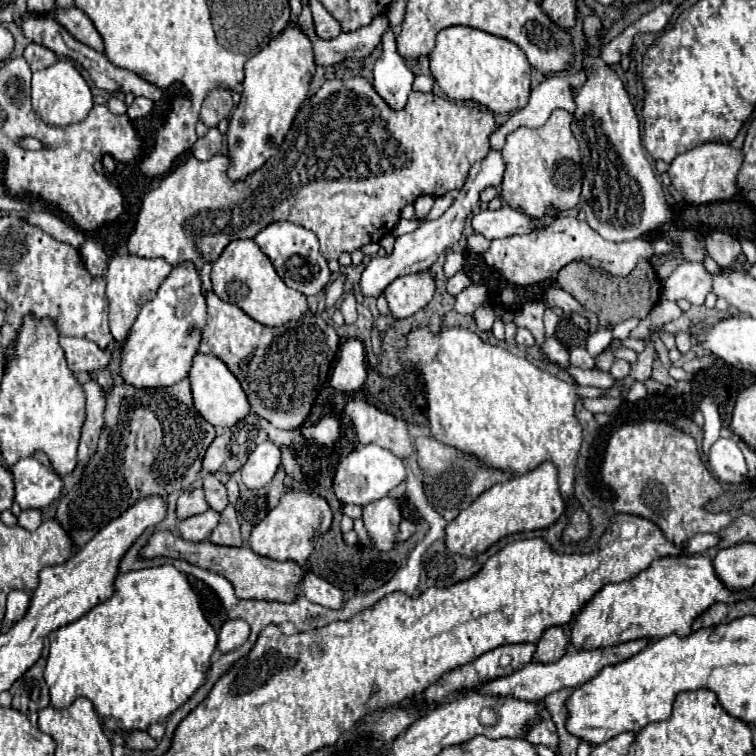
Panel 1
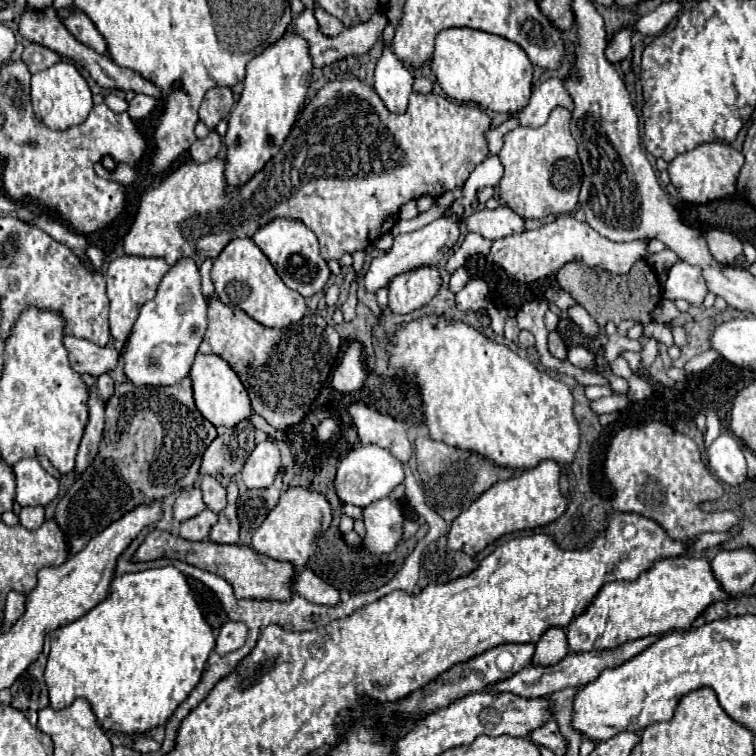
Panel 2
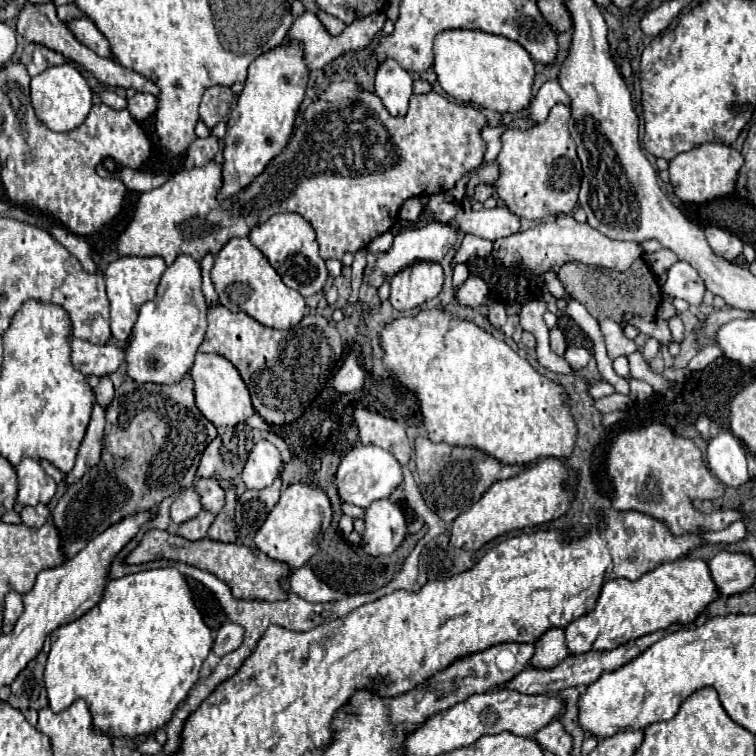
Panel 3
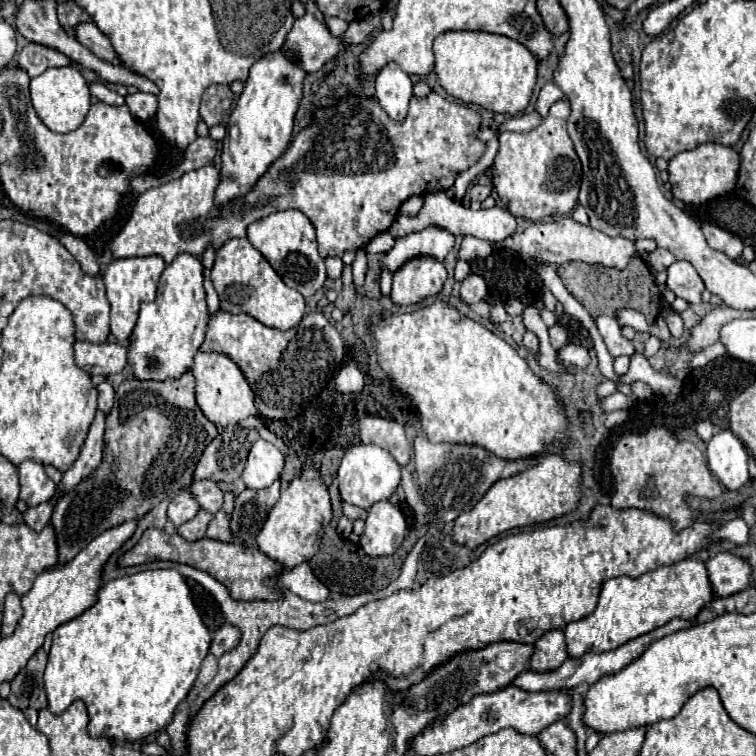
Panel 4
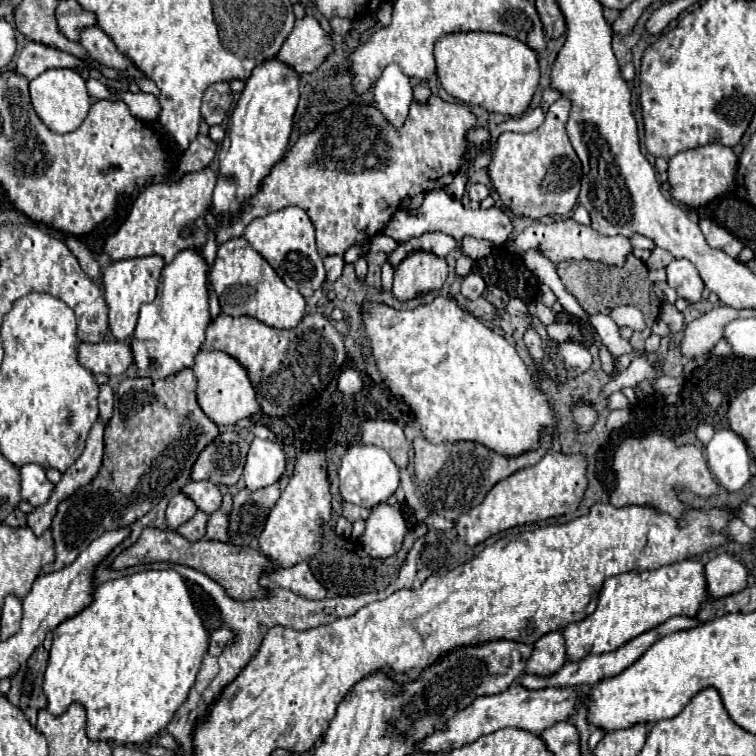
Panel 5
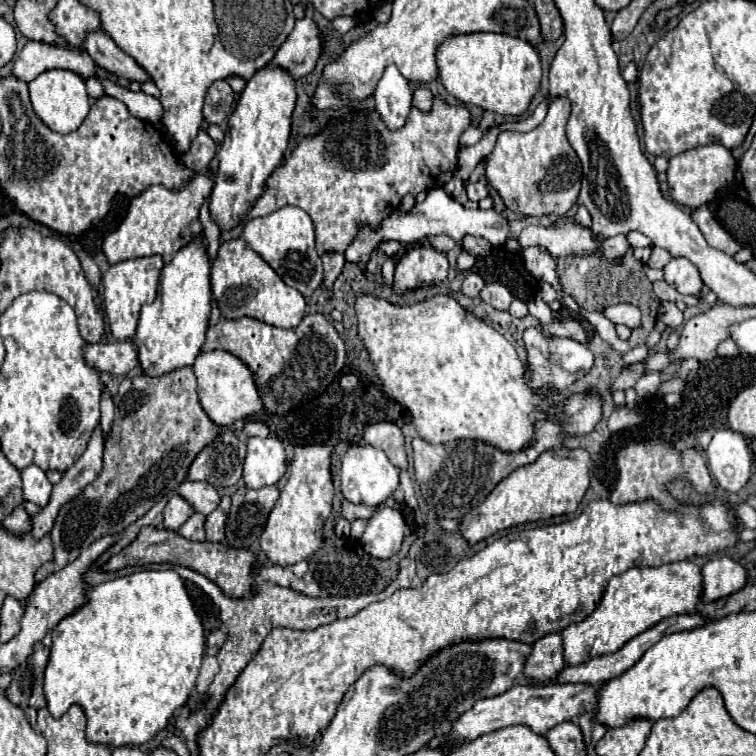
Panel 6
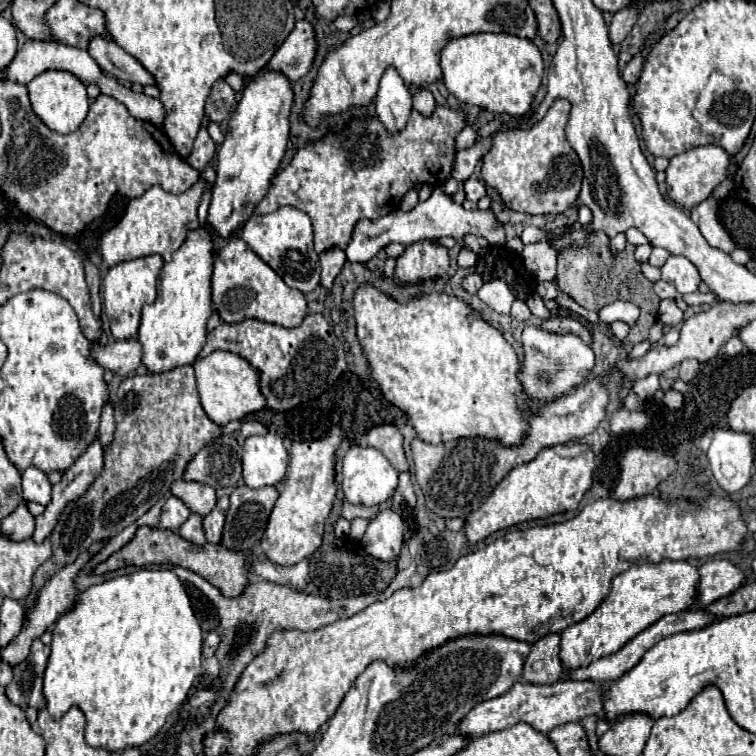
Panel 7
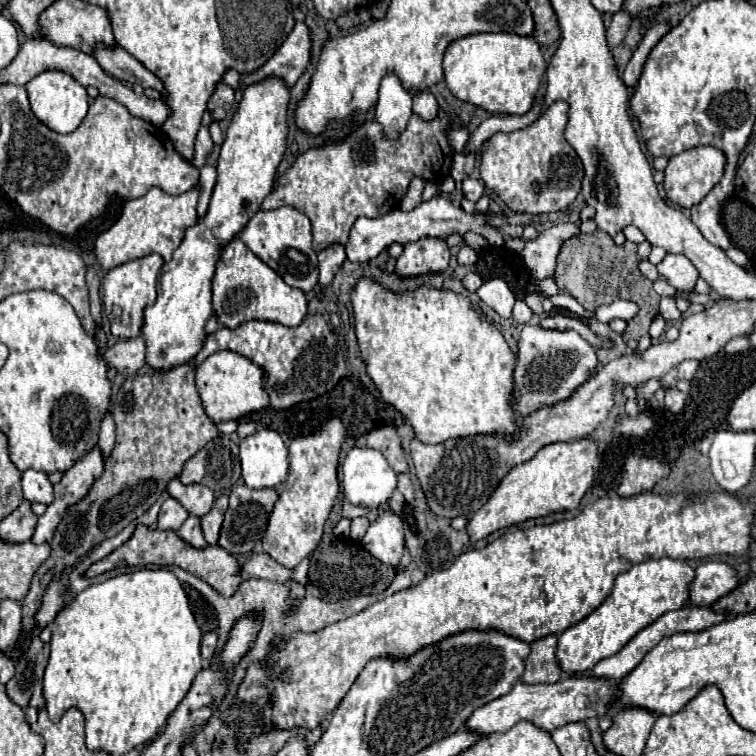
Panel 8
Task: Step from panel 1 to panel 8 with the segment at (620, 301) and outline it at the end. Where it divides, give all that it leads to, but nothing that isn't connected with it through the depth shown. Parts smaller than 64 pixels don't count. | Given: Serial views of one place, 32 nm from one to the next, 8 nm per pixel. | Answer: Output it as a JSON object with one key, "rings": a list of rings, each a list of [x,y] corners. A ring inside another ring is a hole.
{"rings":[[[600,230],[594,234],[572,236],[570,240],[562,244],[554,278],[556,278],[558,290],[574,296],[586,310],[594,310],[618,298],[634,302],[638,306],[638,314],[630,320],[626,334],[630,332],[630,338],[640,340],[648,332],[650,322],[658,314],[660,296],[652,288],[652,280],[640,274],[636,252],[638,252],[638,244],[626,240],[622,246],[618,246],[606,232],[600,232]]]}

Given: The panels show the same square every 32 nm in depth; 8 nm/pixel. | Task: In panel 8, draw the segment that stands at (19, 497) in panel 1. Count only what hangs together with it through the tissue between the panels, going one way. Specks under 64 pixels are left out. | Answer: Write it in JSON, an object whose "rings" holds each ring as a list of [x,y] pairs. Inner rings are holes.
{"rings":[[[26,470],[22,474],[22,490],[24,490],[24,498],[30,502],[50,504],[54,500],[54,492],[48,476],[38,470]]]}

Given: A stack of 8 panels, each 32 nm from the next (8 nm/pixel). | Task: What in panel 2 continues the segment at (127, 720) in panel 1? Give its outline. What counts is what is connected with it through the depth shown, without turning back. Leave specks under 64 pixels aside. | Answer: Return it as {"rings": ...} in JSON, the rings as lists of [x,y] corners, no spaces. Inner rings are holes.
{"rings":[[[174,566],[142,570],[114,578],[106,600],[102,600],[76,622],[50,632],[50,640],[52,648],[44,671],[50,708],[62,710],[68,708],[76,698],[86,698],[102,730],[130,736],[144,734],[166,724],[172,712],[200,682],[204,664],[216,644],[212,628],[206,624],[184,574]]]}

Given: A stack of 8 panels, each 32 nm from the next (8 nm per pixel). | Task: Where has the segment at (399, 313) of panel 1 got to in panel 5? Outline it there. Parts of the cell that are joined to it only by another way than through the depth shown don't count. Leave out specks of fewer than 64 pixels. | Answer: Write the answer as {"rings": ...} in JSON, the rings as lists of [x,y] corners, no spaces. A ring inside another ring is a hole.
{"rings":[[[428,250],[410,252],[394,272],[392,292],[398,300],[410,300],[420,292],[438,290],[448,276],[446,258]]]}

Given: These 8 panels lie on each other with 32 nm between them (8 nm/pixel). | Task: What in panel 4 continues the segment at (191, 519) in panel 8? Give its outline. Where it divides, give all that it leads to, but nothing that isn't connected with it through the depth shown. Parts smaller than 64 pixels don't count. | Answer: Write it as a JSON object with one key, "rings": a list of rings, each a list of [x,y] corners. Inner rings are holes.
{"rings":[[[200,510],[192,520],[188,520],[188,522],[182,524],[182,526],[178,526],[176,532],[178,532],[180,536],[184,536],[186,540],[190,540],[190,542],[200,540],[200,538],[206,536],[206,528],[208,528],[208,522],[210,522],[210,520],[212,520],[212,514]]]}

